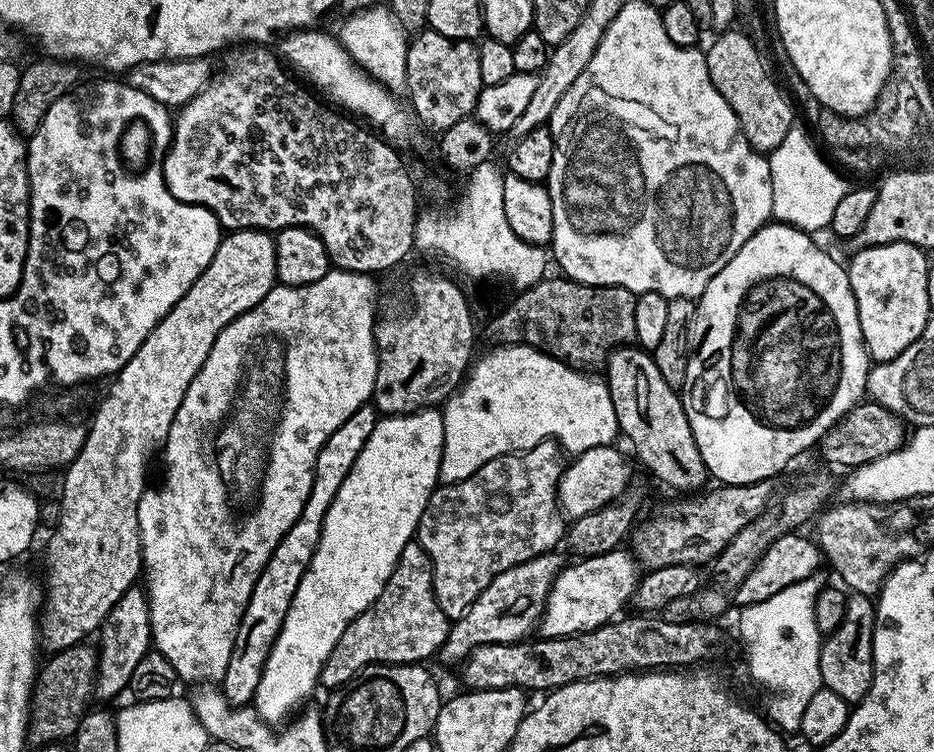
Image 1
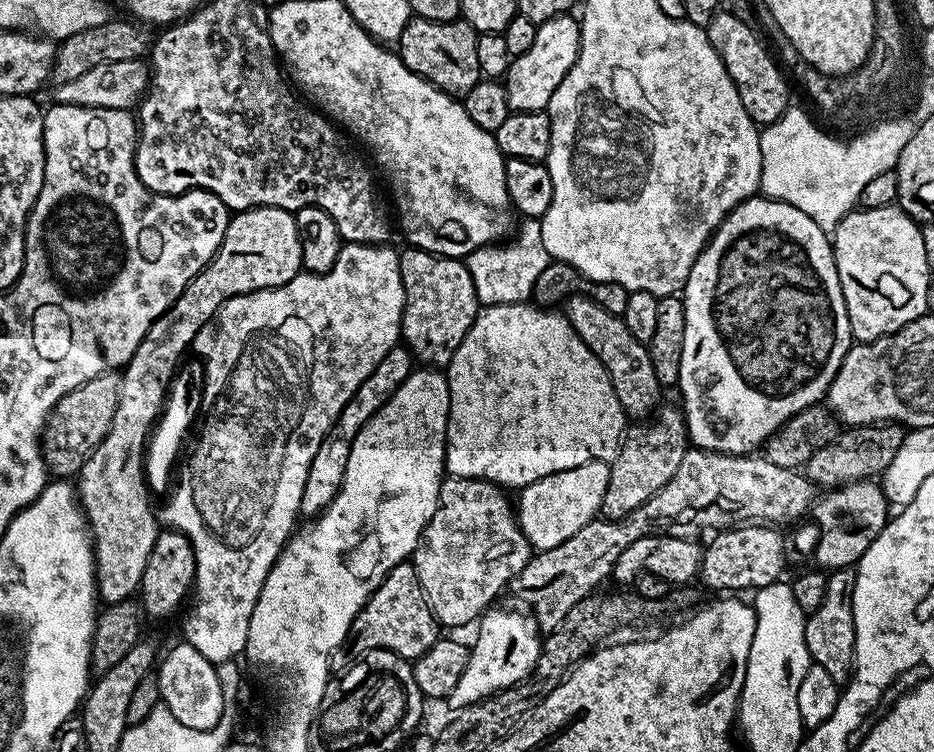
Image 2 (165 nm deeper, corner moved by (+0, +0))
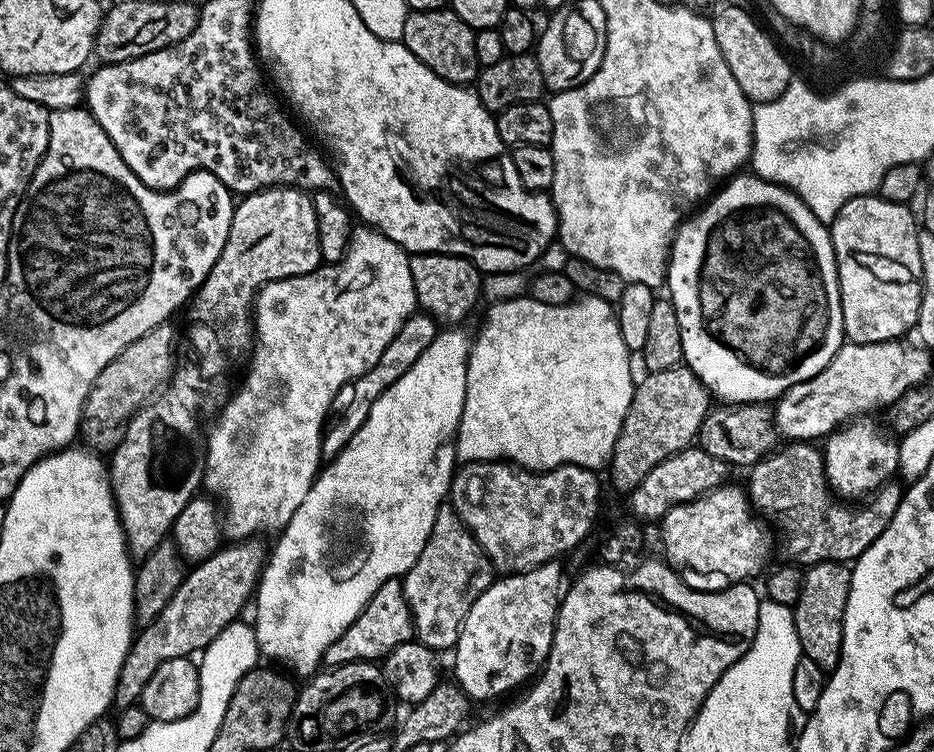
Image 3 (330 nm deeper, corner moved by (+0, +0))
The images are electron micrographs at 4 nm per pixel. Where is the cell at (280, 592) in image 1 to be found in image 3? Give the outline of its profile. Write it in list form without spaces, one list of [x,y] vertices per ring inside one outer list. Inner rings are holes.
[[[419,310],[413,312],[406,318],[406,322],[402,322],[402,326],[398,330],[398,334],[394,334],[390,346],[386,346],[386,350],[382,350],[382,358],[378,358],[378,362],[374,362],[374,366],[370,366],[370,370],[366,370],[366,374],[362,374],[351,384],[343,384],[340,387],[328,411],[324,436],[320,439],[320,454],[325,461],[333,460],[350,442],[350,438],[354,438],[354,434],[358,434],[362,422],[366,422],[366,418],[370,414],[370,406],[374,406],[376,399],[386,390],[390,390],[390,386],[394,386],[394,382],[398,382],[398,378],[402,378],[402,374],[406,374],[406,370],[410,370],[410,366],[414,366],[414,362],[418,362],[418,358],[422,358],[426,346],[430,346],[430,342],[434,342],[437,331],[438,325],[435,318]]]

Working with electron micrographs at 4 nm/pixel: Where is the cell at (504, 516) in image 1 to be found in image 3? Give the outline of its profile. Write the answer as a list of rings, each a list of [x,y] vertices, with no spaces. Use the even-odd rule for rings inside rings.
[[[441,506],[434,518],[430,538],[418,554],[418,562],[402,578],[406,602],[412,611],[412,627],[419,643],[433,650],[455,649],[460,626],[472,602],[492,585],[494,569],[471,532],[451,507]]]

